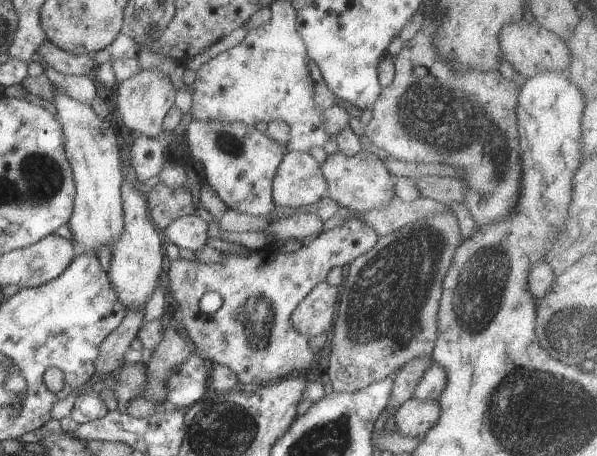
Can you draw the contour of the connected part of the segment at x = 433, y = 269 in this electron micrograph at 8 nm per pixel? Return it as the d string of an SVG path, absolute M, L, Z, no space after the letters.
M451 212L436 213L384 234L370 251L350 263L343 289L339 292L330 361L325 376L332 382L334 390L356 392L386 379L415 357L431 355L436 343L443 279L462 241L456 215Z

